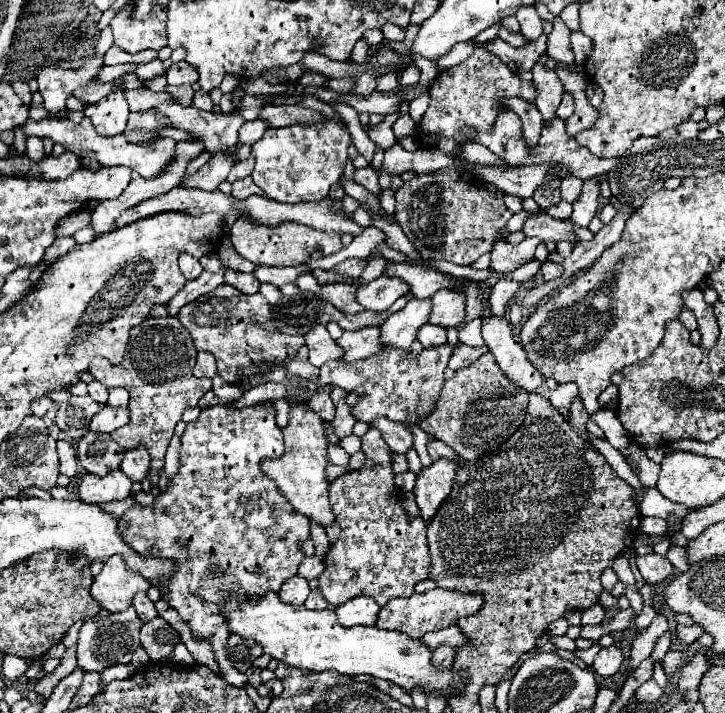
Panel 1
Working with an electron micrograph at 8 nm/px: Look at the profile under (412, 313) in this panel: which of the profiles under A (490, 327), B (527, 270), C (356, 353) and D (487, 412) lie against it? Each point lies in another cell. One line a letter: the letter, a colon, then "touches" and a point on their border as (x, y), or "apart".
A: apart
B: apart
C: touches (381, 338)
D: apart

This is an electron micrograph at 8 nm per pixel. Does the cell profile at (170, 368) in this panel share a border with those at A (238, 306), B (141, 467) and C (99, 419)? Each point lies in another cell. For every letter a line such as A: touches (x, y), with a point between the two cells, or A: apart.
A: touches (188, 333)
B: touches (146, 449)
C: touches (125, 423)

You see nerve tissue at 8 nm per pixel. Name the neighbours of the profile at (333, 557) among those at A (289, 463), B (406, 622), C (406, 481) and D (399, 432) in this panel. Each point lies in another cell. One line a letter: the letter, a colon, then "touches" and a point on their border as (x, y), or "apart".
A: touches (329, 503)
B: touches (396, 597)
C: touches (396, 485)
D: touches (383, 438)

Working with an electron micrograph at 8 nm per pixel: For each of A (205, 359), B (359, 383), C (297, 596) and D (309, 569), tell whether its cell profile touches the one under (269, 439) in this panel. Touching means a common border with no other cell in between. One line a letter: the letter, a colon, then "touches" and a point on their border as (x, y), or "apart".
A: apart
B: apart
C: touches (285, 581)
D: touches (299, 565)

